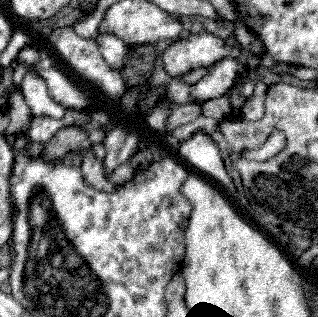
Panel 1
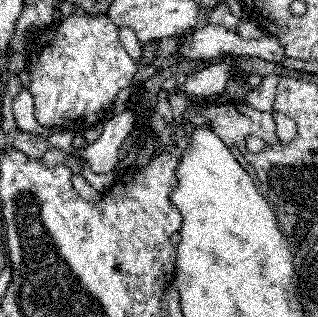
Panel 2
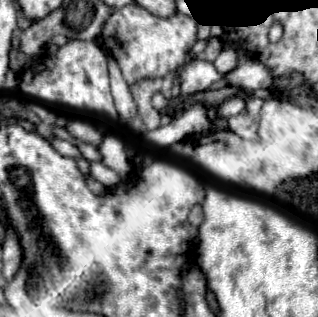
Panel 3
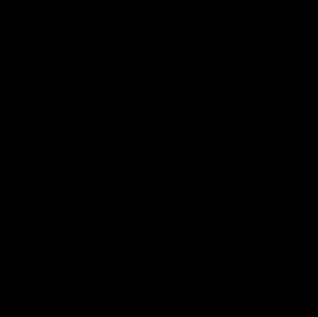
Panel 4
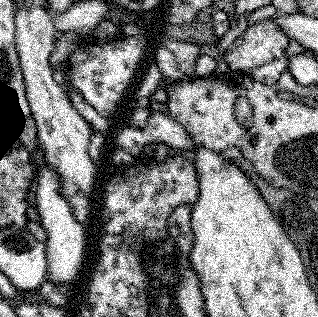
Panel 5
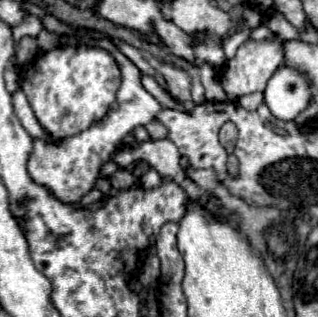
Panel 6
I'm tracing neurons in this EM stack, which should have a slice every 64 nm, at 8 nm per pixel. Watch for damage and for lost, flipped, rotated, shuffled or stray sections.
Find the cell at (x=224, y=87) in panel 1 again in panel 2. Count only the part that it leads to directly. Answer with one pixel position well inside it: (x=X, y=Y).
(x=211, y=82)

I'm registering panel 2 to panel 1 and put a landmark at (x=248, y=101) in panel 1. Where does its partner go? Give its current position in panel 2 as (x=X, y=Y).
(x=253, y=93)

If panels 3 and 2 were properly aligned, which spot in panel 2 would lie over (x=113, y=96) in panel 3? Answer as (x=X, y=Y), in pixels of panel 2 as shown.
(x=129, y=57)

